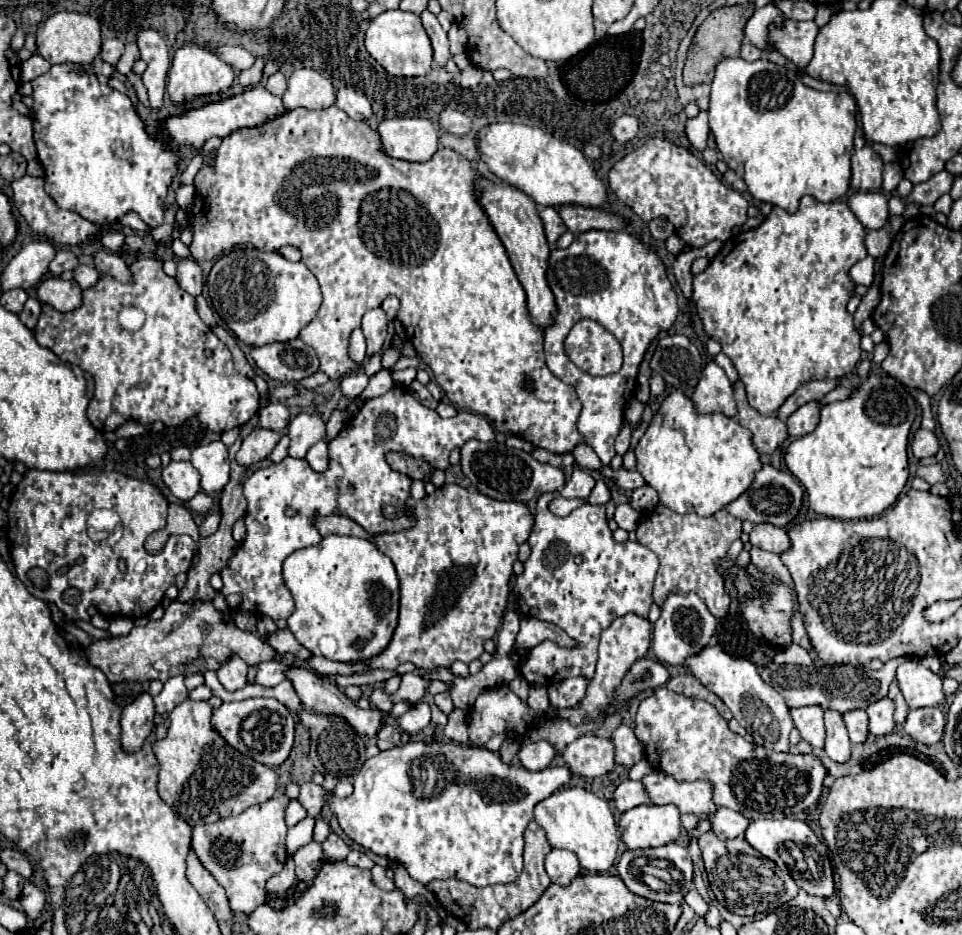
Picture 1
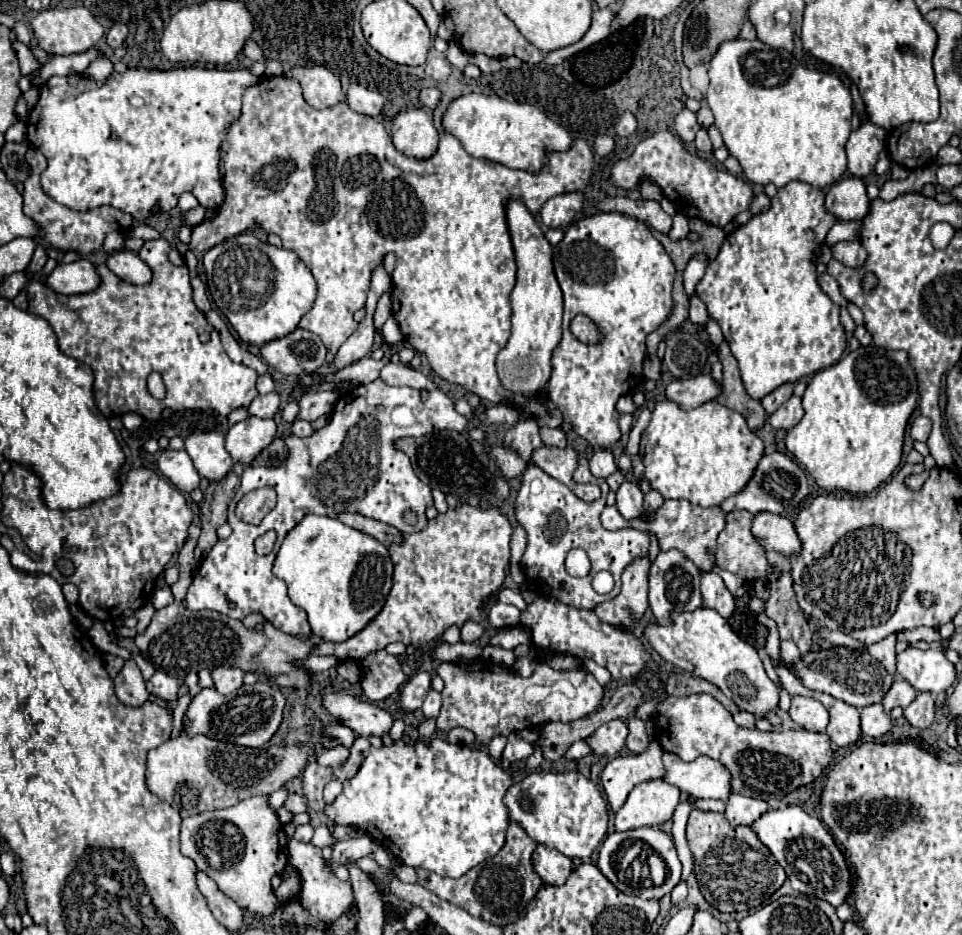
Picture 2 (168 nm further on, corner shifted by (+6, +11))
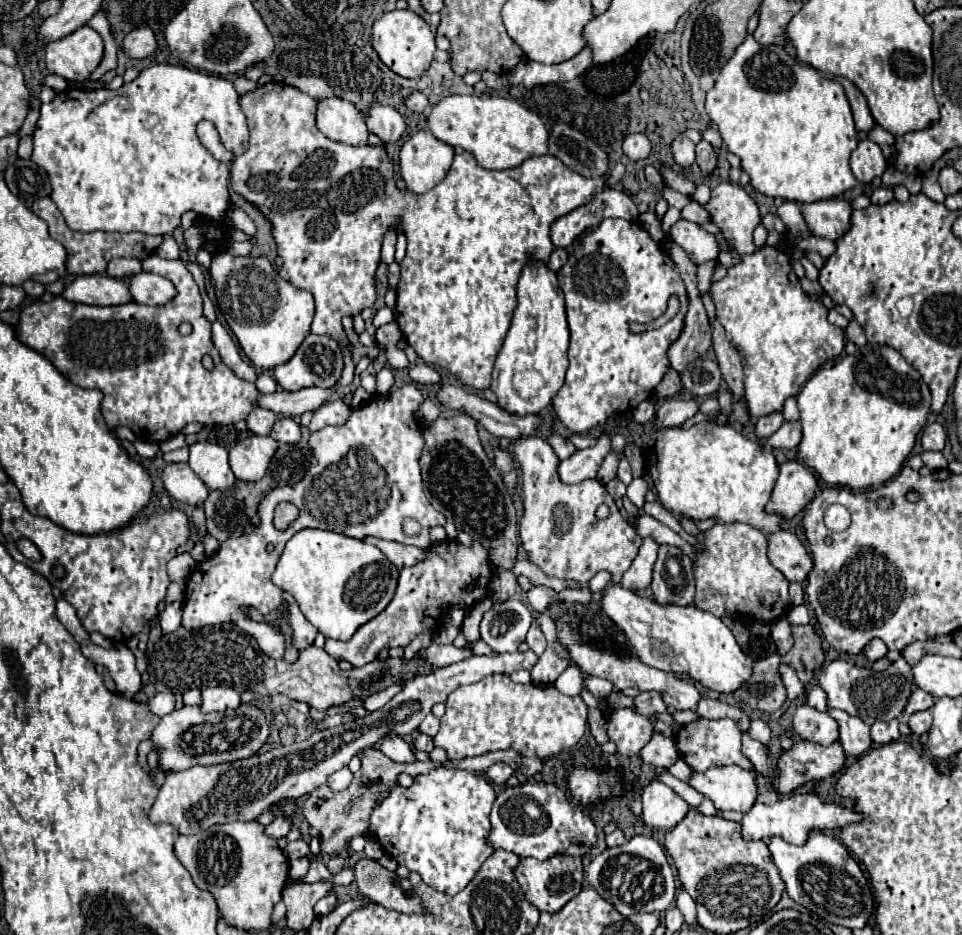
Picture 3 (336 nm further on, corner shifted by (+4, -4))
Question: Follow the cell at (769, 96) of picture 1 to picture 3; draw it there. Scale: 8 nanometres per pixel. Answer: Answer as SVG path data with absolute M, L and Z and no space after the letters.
M754 15L748 23L748 37L744 39L744 43L736 49L736 53L732 55L732 59L722 67L716 85L708 91L706 95L706 113L710 115L712 123L718 125L718 131L726 143L726 149L734 155L738 155L742 159L742 169L750 175L750 183L756 191L768 195L768 197L782 197L788 201L798 201L798 203L812 203L812 201L822 201L822 199L832 199L832 197L840 197L844 191L848 191L850 187L854 187L858 181L854 179L852 171L850 171L850 153L856 149L856 129L854 129L854 119L852 119L852 111L848 105L848 99L844 95L844 89L838 81L824 77L818 69L810 67L810 65L802 65L796 59L792 59L792 55L780 47L780 45L760 45L752 33L754 33L754 25L758 23L758 15Z

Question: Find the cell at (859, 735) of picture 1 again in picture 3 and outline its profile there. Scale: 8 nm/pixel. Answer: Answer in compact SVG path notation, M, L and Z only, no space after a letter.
M898 719L880 721L880 723L874 723L872 725L872 739L878 745L898 741L898 737L900 737L900 733L898 733Z

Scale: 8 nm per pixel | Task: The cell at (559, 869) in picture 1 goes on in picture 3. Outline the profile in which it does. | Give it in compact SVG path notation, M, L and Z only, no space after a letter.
M554 855L552 859L538 861L532 857L522 859L516 865L516 881L520 883L524 897L540 911L540 913L556 913L560 911L572 897L576 897L582 889L582 859L572 859L570 855Z

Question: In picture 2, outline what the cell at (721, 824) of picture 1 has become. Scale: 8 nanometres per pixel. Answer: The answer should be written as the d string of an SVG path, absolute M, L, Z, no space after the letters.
M732 794L726 800L724 816L732 826L750 826L766 810L768 810L768 804L762 800L754 800L742 794Z

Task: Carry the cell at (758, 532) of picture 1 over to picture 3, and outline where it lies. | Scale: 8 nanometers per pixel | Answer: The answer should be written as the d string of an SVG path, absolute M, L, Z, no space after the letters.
M784 529L768 537L768 559L788 581L802 583L812 569L812 559L806 547L794 533Z

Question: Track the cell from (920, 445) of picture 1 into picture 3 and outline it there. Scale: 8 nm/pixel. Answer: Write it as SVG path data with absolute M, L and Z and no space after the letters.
M938 421L926 425L922 431L922 449L924 451L942 451L944 445L946 445L944 427Z

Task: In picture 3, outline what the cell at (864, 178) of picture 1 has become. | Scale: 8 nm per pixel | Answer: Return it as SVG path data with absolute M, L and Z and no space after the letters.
M864 139L858 143L856 151L852 153L850 167L860 183L870 183L874 177L880 177L884 173L886 159L874 141Z

